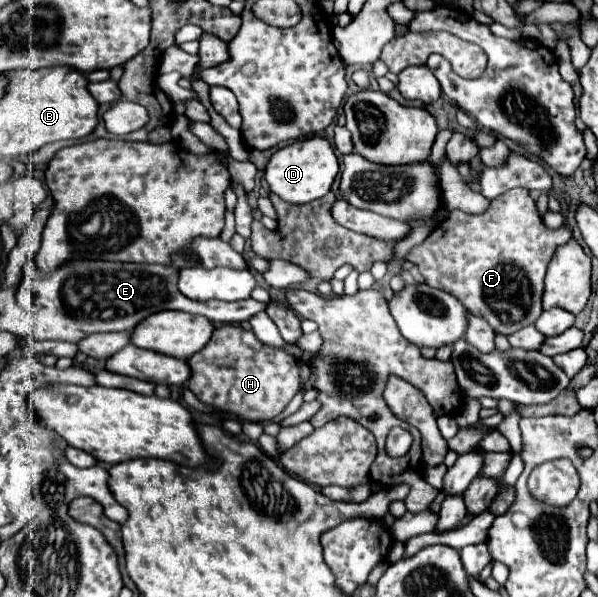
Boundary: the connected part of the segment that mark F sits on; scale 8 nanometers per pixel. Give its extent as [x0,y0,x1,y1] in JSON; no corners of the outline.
[407,188,571,336]

